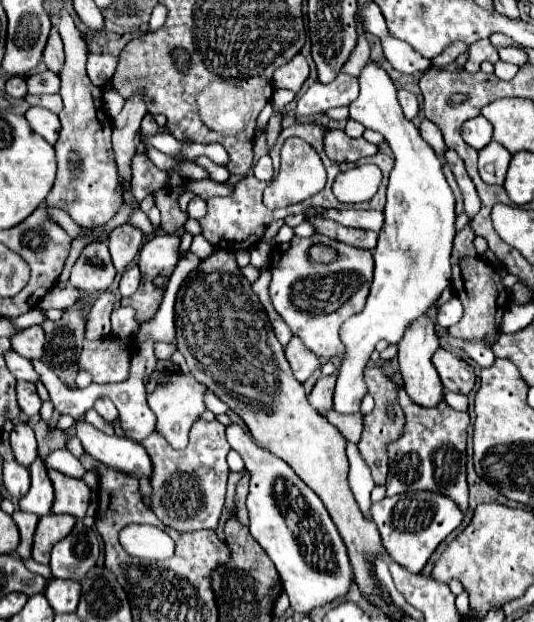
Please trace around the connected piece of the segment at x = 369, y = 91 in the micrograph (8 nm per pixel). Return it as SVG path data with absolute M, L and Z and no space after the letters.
M369 59L365 63L365 67L361 69L359 89L361 89L359 97L355 99L355 103L349 105L351 119L359 121L367 129L383 133L385 141L393 149L395 167L391 171L389 185L387 185L387 205L383 211L385 223L379 233L377 247L373 249L375 277L371 283L367 305L361 313L349 317L341 327L341 341L345 345L345 355L337 369L337 385L335 385L335 397L333 397L333 401L335 401L333 407L339 413L359 413L361 399L367 395L363 369L365 369L371 353L375 351L377 341L385 339L387 343L399 343L403 339L407 327L415 319L423 317L433 307L433 303L439 299L439 295L449 287L449 283L451 283L451 249L453 249L453 237L455 237L455 197L453 197L449 183L445 181L445 175L441 169L443 167L441 159L437 157L433 147L419 135L419 129L413 125L413 121L409 121L403 115L401 105L397 101L395 83L391 81L387 71L377 61Z

